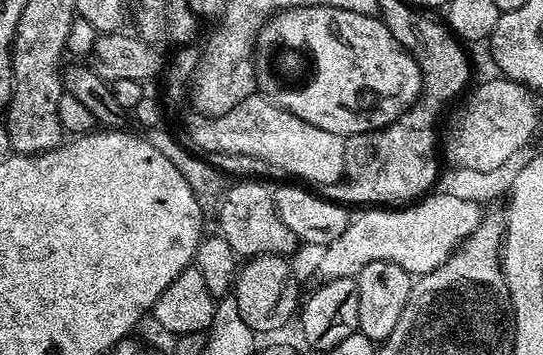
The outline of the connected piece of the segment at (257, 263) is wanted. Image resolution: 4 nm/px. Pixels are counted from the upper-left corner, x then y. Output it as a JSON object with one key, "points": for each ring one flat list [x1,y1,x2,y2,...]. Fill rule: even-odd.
{"points":[[260,253,257,256,250,256,238,268,231,294,238,301,239,315,243,323,251,327,254,335,261,335,283,328,292,317,294,320,295,310,299,305,297,286,299,281,293,276,290,262,284,256]]}

